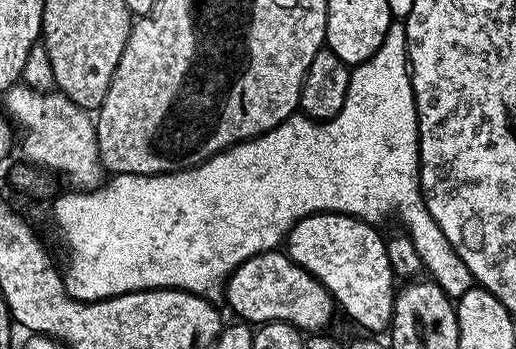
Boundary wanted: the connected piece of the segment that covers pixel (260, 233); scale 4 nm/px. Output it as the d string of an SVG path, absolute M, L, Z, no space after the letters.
M393 21L388 26L386 37L382 45L366 61L355 64L351 68L348 77L348 92L344 98L342 109L332 119L309 119L303 113L291 115L286 121L282 121L274 129L247 139L244 143L236 143L232 147L219 151L214 157L210 157L205 163L199 163L196 167L188 167L185 171L171 171L165 175L112 175L103 185L95 187L92 191L73 190L72 195L60 195L52 203L52 219L56 222L56 231L60 234L62 242L68 246L68 268L63 268L64 288L70 297L74 297L83 303L94 303L102 299L113 299L119 295L125 295L131 291L188 291L192 295L200 295L209 301L216 301L224 294L224 284L250 257L260 255L263 251L277 250L287 240L291 229L300 219L314 214L342 214L360 219L364 223L380 225L383 219L393 215L401 223L403 230L414 241L414 249L418 249L418 257L422 261L424 271L429 275L431 282L440 286L446 292L449 299L455 301L462 297L474 285L470 269L454 253L454 245L446 241L446 233L430 217L430 209L426 209L424 194L420 192L420 126L416 120L416 98L412 92L412 72L408 62L408 42L404 32L404 24Z

